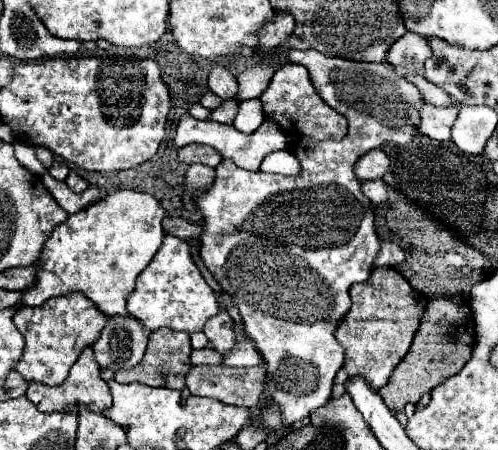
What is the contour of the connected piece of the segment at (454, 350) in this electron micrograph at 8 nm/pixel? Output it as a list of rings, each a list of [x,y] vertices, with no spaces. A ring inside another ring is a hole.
[[[449,298],[429,300],[409,352],[393,370],[389,382],[379,390],[381,398],[391,410],[403,412],[405,404],[417,404],[425,392],[431,392],[445,378],[457,374],[471,360],[473,346],[475,330],[471,314],[463,314],[461,306]]]

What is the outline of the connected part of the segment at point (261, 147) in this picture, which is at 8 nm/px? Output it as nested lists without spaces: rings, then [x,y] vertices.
[[[185,114],[177,126],[177,134],[175,134],[175,146],[189,146],[189,144],[207,144],[211,148],[217,148],[217,152],[221,152],[221,158],[233,160],[239,168],[257,172],[263,158],[271,152],[277,150],[285,150],[289,142],[289,136],[285,136],[285,132],[281,132],[281,128],[277,128],[277,124],[273,124],[271,120],[265,120],[257,132],[253,134],[241,134],[235,126],[231,124],[217,124],[213,120],[197,120],[191,114]]]

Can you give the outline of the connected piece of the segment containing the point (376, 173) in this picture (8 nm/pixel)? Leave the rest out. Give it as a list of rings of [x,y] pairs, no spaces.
[[[371,150],[357,160],[355,174],[361,182],[377,180],[377,178],[383,178],[383,174],[389,170],[389,166],[391,166],[391,162],[383,150]]]

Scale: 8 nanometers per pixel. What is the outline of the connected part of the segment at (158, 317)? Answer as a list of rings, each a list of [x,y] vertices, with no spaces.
[[[165,236],[157,256],[137,278],[126,307],[129,314],[141,320],[141,324],[149,332],[163,326],[189,334],[201,332],[205,322],[219,312],[219,304],[215,300],[211,286],[205,282],[191,258],[189,242],[177,236]]]

